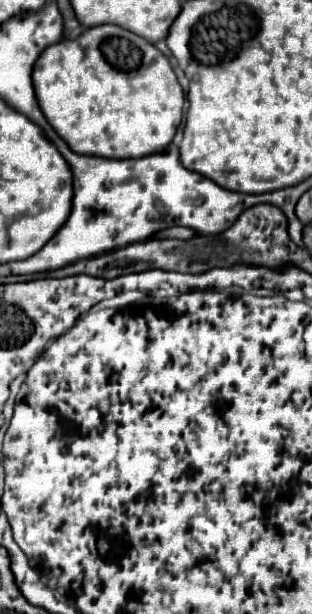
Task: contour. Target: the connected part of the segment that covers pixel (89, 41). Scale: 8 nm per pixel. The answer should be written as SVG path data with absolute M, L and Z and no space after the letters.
M98 25L86 29L76 39L64 39L46 47L34 65L32 81L46 119L68 147L82 155L124 159L162 151L182 121L184 93L170 61L152 43L118 25Z

